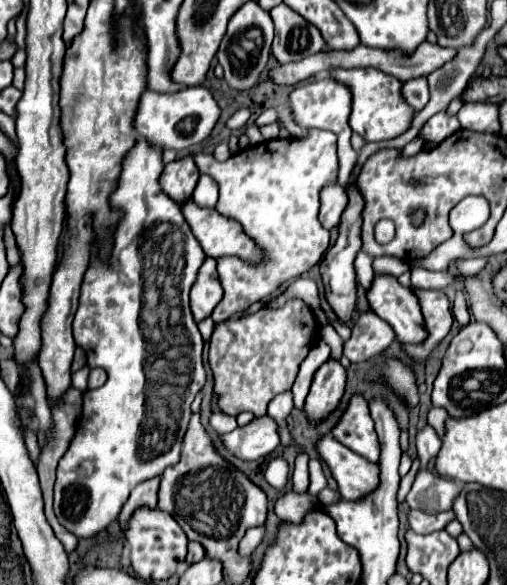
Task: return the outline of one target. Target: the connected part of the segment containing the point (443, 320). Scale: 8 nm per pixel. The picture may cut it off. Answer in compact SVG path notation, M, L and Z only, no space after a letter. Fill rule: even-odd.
M418 291L418 299L420 299L422 313L426 319L428 339L422 345L408 345L406 351L416 359L426 361L430 351L448 335L454 319L450 313L450 303L448 303L444 293L440 293L440 291Z

